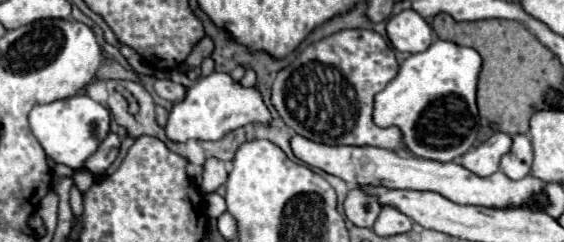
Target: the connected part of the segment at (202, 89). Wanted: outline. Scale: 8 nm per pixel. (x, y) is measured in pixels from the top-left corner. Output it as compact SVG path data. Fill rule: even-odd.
M213 72L207 78L199 78L197 84L189 88L185 100L173 106L165 132L171 142L219 140L227 132L239 126L245 126L251 122L269 122L269 120L271 120L269 110L255 88L243 88L229 74Z

